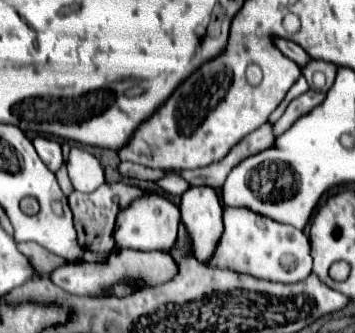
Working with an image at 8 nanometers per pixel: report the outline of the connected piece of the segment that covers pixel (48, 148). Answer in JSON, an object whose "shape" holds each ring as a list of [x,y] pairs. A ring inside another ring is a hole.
{"shape":[[[37,137],[33,139],[33,145],[37,151],[41,161],[47,165],[49,171],[57,173],[57,169],[63,165],[63,153],[61,153],[61,145],[53,139],[45,139],[45,137]]]}

